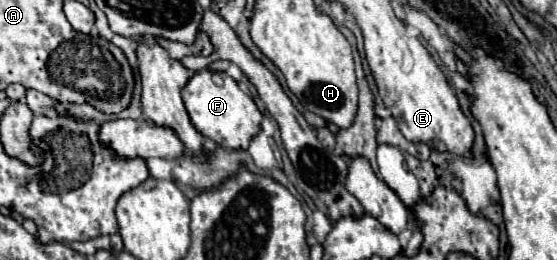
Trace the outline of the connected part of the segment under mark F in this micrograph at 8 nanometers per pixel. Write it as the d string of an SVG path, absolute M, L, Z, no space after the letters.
M205 68L201 72L195 72L193 78L187 82L187 86L183 88L183 102L185 102L185 108L187 108L195 128L219 146L249 148L251 138L259 132L263 114L259 112L259 108L255 106L251 96L245 94L239 88L239 84L225 72L223 72L223 86L217 86L213 82L211 70Z

